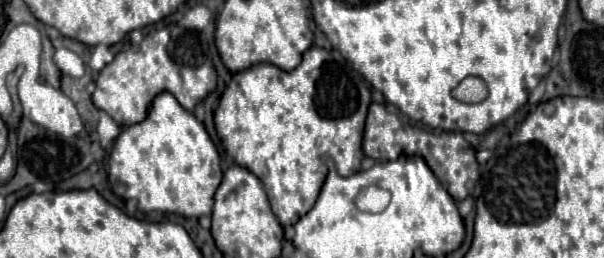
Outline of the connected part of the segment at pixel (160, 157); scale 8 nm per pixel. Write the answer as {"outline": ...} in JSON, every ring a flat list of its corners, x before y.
{"outline":[[164,92,158,94,152,102,152,110,148,118,140,124,128,126,122,130,122,134,116,138,114,148,110,152,110,170,108,170,108,180,114,190,124,200,136,200,140,212,170,212,170,214,180,214,186,218,200,218,200,216,210,216,212,206,214,206,214,192,218,190,218,184,222,182,222,168,220,168,220,154,210,140,206,128,190,114,184,110,178,100]]}

